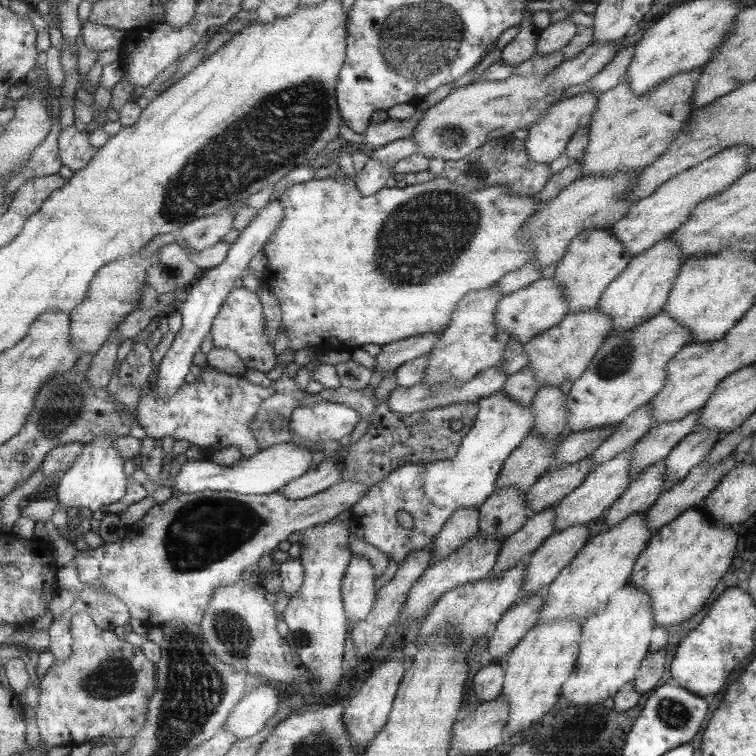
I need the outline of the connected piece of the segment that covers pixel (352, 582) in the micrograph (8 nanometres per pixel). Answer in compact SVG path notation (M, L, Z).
M363 556L350 561L342 585L342 596L347 610L347 621L360 623L375 604L375 568Z

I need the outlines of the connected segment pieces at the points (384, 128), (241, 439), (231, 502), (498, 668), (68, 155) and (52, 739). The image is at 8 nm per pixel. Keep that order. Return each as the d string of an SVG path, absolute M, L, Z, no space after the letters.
M417 110L410 120L388 119L379 124L370 123L368 129L362 133L364 142L356 147L369 153L390 142L409 138L418 129L424 113L425 110Z
M207 363L195 382L185 381L168 400L156 398L151 389L145 390L139 398L137 418L147 436L157 440L171 436L175 440L188 440L200 449L210 448L210 452L233 445L240 450L241 458L248 458L260 451L251 431L252 418L256 416L260 403L274 393L274 386L254 386L248 380L242 380L241 375L222 374Z
M340 480L340 482L334 484L329 489L326 489L314 496L300 500L288 500L286 496L282 496L278 491L270 494L262 495L248 495L238 494L238 492L230 492L230 490L202 490L202 492L192 492L192 494L182 494L182 492L173 492L171 498L168 498L162 504L157 504L152 507L138 522L130 525L132 529L132 536L130 534L125 537L124 541L118 543L104 543L99 548L92 549L90 552L77 552L76 555L76 571L78 571L78 577L84 586L96 583L97 580L101 581L105 585L105 594L112 595L118 598L121 602L124 602L129 610L131 618L137 618L145 624L149 625L162 625L168 622L184 622L184 624L201 624L204 614L207 612L208 605L211 603L211 599L214 594L224 586L231 586L235 584L239 578L256 567L259 563L259 559L265 555L271 555L272 550L278 548L280 542L284 540L288 541L288 537L296 532L306 532L308 529L314 529L320 524L331 522L340 512L344 510L351 510L353 505L360 501L362 495L368 491L366 484L360 484L360 482L350 482Z
M492 661L490 664L486 662L485 667L474 675L472 690L480 705L501 696L504 688L504 672L504 661Z
M74 126L62 130L58 146L61 163L74 173L82 170L94 156L89 132L83 132Z
M76 613L72 617L71 633L74 639L72 657L60 665L56 665L54 660L39 684L35 714L42 746L48 749L54 745L78 746L108 732L114 732L115 735L120 733L122 738L132 740L134 734L144 726L150 712L151 700L158 685L158 667L146 660L138 645L134 648L133 644L120 640L114 632L104 630L88 613Z

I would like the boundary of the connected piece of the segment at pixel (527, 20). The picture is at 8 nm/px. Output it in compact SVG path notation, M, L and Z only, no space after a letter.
M532 15L524 17L518 27L519 32L516 38L501 51L502 60L512 67L535 57L538 49L540 29L534 24Z

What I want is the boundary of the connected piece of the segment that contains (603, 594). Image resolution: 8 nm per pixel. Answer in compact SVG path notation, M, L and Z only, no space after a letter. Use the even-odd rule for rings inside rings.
M647 513L632 514L608 532L588 540L574 561L547 587L540 622L552 622L554 618L585 620L602 611L614 594L628 585L636 561L651 542L654 533L648 526L647 516Z

